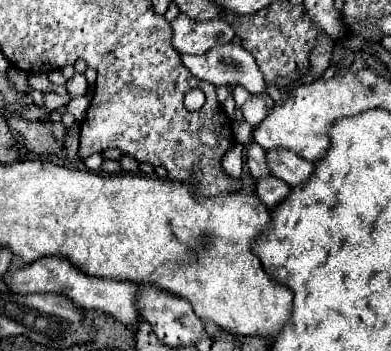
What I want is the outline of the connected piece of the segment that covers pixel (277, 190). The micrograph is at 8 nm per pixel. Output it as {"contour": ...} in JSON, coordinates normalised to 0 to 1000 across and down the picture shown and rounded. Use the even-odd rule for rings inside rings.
{"contour":[[[678,501],[657,519],[657,558],[668,575],[683,581],[683,593],[703,593],[708,581],[719,581],[744,547],[744,530],[729,524],[724,513],[703,507],[703,501]]]}

